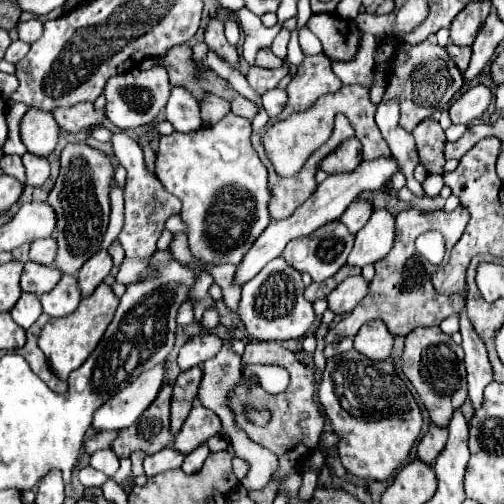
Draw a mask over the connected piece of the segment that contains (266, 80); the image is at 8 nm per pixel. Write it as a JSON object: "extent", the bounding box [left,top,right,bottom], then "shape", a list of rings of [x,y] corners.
{"extent":[248,67,286,95],"shape":[[[250,67],[248,71],[248,81],[252,85],[252,89],[256,89],[260,95],[274,89],[278,85],[278,81],[282,77],[286,77],[286,67],[280,67],[280,69],[262,69],[262,67]]]}

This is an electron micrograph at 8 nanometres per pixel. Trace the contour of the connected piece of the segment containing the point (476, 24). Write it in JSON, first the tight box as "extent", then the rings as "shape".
{"extent":[450,1,492,45],"shape":[[[472,1],[468,3],[452,21],[450,25],[450,39],[454,45],[472,45],[480,27],[484,25],[484,19],[488,17],[492,5],[490,1]]]}

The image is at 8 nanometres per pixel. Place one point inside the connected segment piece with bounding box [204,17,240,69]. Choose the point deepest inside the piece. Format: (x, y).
(215, 39)

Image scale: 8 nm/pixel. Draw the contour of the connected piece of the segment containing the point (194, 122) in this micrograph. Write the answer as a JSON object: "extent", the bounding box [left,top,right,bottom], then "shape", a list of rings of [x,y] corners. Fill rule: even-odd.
{"extent":[166,87,202,133],"shape":[[[172,87],[170,99],[166,103],[166,121],[170,121],[174,129],[182,133],[192,133],[202,127],[200,105],[196,103],[194,95],[190,95],[190,91]]]}

